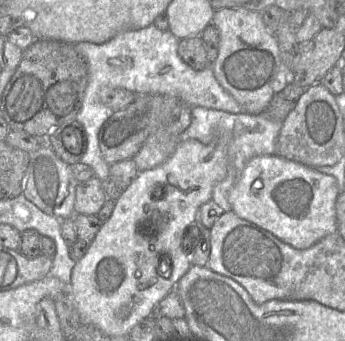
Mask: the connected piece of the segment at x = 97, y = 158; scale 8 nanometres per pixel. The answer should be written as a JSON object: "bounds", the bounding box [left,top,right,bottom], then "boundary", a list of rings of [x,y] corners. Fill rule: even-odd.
{"bounds":[76,24,243,181],"boundary":[[[154,24],[139,29],[125,30],[107,42],[96,44],[78,43],[76,49],[82,53],[89,65],[89,80],[83,103],[76,119],[87,133],[87,149],[81,162],[92,167],[94,176],[101,181],[110,175],[110,165],[103,158],[99,145],[99,131],[114,111],[100,100],[103,89],[124,88],[137,94],[152,94],[176,97],[183,104],[220,110],[228,113],[243,113],[242,107],[217,81],[210,68],[195,70],[179,56],[179,39],[170,31],[162,31]]]}

